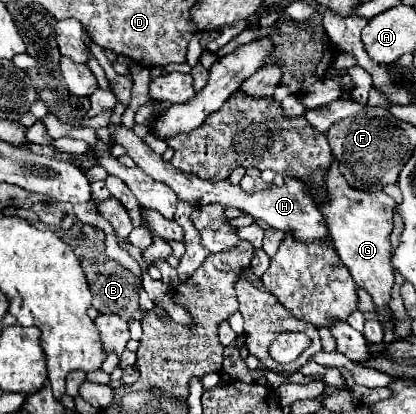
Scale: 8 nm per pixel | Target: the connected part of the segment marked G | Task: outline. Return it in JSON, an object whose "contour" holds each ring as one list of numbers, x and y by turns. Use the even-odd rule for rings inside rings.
{"contour":[[337,166,329,168,327,194,331,204,323,204,319,210,327,220,327,228,341,262,349,268,355,284,367,290,377,306,387,306,391,300,391,288,395,284,395,270,391,266,393,248,389,242,389,234,393,230,393,210,397,206,395,200,385,192,365,194,351,190]]}

